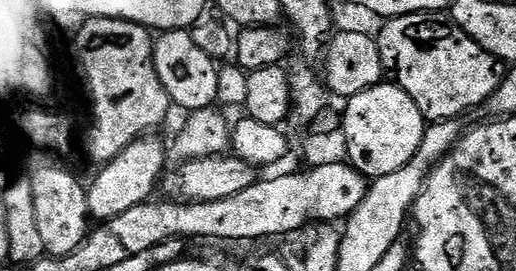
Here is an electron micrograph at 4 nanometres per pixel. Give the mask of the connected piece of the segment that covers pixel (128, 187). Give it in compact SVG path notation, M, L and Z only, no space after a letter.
M147 135L141 141L134 141L115 161L99 168L102 170L99 171L98 178L92 183L89 182L86 191L90 216L95 222L101 223L112 219L131 207L143 205L155 196L168 168L166 149L156 138L157 136Z

